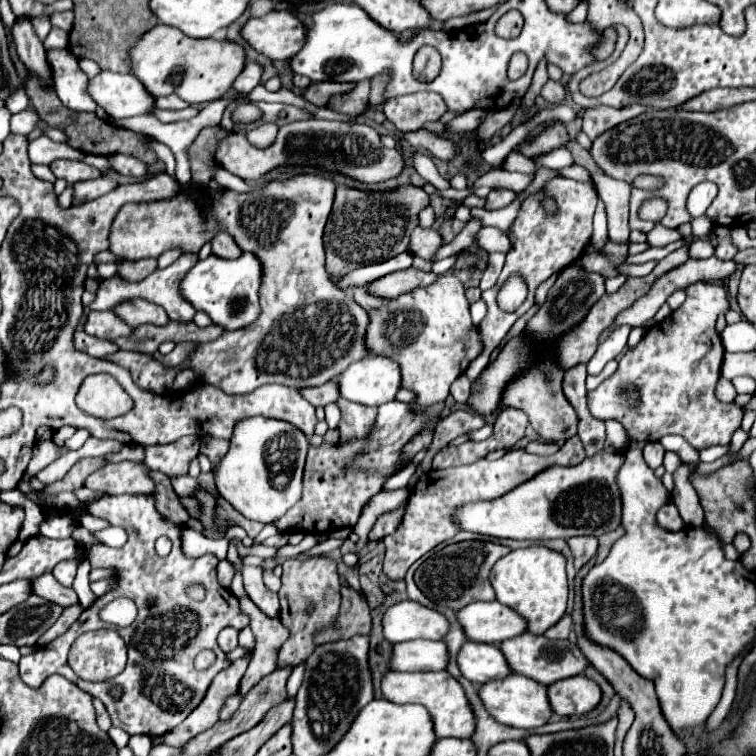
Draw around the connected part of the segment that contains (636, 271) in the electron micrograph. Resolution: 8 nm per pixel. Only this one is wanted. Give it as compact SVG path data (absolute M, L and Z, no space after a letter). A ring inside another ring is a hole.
M647 262L647 264L621 264L621 266L617 266L617 272L621 276L627 276L627 278L629 276L647 276L655 268L655 264L657 262Z

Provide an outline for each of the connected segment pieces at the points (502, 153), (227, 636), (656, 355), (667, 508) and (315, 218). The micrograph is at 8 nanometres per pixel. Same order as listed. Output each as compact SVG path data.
M507 136L507 138L503 138L499 144L483 150L483 152L481 152L481 160L487 162L487 164L491 164L491 166L499 166L499 164L505 160L505 156L507 156L515 146L517 146L517 144L511 142L509 136Z
M223 628L219 632L219 648L223 652L231 652L237 648L237 636L239 636L239 630L235 628Z
M693 282L685 288L687 300L661 324L647 330L643 340L619 360L617 372L607 378L599 388L589 392L589 410L595 418L613 418L625 426L631 438L644 442L658 441L665 434L683 436L695 450L701 450L705 442L729 444L733 432L741 426L743 408L737 404L723 404L715 396L717 380L721 378L721 362L725 348L721 336L715 332L715 320L719 314L731 310L729 290L721 282Z
M673 502L665 504L665 506L659 510L659 514L657 514L657 522L659 522L665 530L673 530L673 532L685 528L685 522L681 520L679 510L677 510L677 506L675 506Z
M303 174L289 182L273 180L263 192L239 194L235 190L227 190L219 198L207 196L201 190L197 202L187 198L185 194L177 194L171 200L161 202L141 202L141 204L125 204L109 232L109 250L125 260L141 260L141 258L159 258L165 250L175 246L183 250L199 252L203 242L209 242L217 230L227 230L241 250L257 254L261 264L265 266L265 278L261 284L261 314L259 318L239 330L223 332L217 340L207 344L197 344L187 368L191 368L197 378L219 386L227 394L249 394L263 384L283 384L291 388L313 388L321 386L339 374L343 374L353 362L367 358L371 352L365 346L365 334L369 326L369 316L353 298L341 292L331 276L325 270L325 252L323 252L323 228L331 214L333 198L337 184L321 174Z

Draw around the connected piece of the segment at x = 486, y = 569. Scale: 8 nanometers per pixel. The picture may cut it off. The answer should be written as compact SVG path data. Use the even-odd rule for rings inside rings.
M465 540L457 544L449 544L441 548L439 552L431 554L415 572L415 584L421 588L421 592L431 598L441 608L461 610L461 606L467 606L471 602L487 602L495 600L495 590L489 582L489 574L493 564L509 554L511 548L495 542L485 540Z

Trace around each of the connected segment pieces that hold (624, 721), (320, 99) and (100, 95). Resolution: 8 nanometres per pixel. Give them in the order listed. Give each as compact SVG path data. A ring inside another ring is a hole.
M621 702L621 710L619 710L619 726L617 726L617 740L615 740L615 746L623 746L623 738L627 734L627 730L631 728L633 724L633 712L631 708Z
M315 82L303 92L303 96L315 106L325 106L331 96L343 94L343 92L351 90L351 88L353 86L345 86L345 84L337 84L337 82Z
M101 72L99 76L95 76L89 84L89 94L93 96L93 100L103 106L107 110L107 114L111 118L129 118L129 116L139 116L139 114L151 114L155 118L159 118L161 122L175 122L175 120L186 120L196 116L200 109L196 106L189 106L186 109L176 112L169 110L159 110L155 106L155 96L151 96L147 92L147 88L133 76L133 74L115 74L115 72Z

